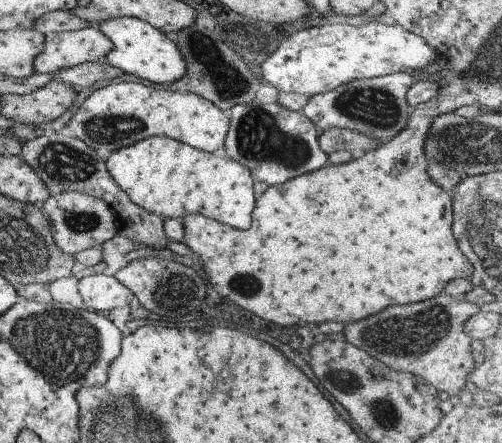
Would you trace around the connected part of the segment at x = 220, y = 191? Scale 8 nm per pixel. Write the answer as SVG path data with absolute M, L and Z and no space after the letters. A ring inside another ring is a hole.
M154 136L115 151L107 159L106 167L111 177L117 181L117 186L129 195L135 205L159 215L162 219L181 220L189 213L201 213L234 229L246 230L252 225L251 211L256 203L253 191L255 181L244 164L230 159L223 151L205 152L166 136Z

